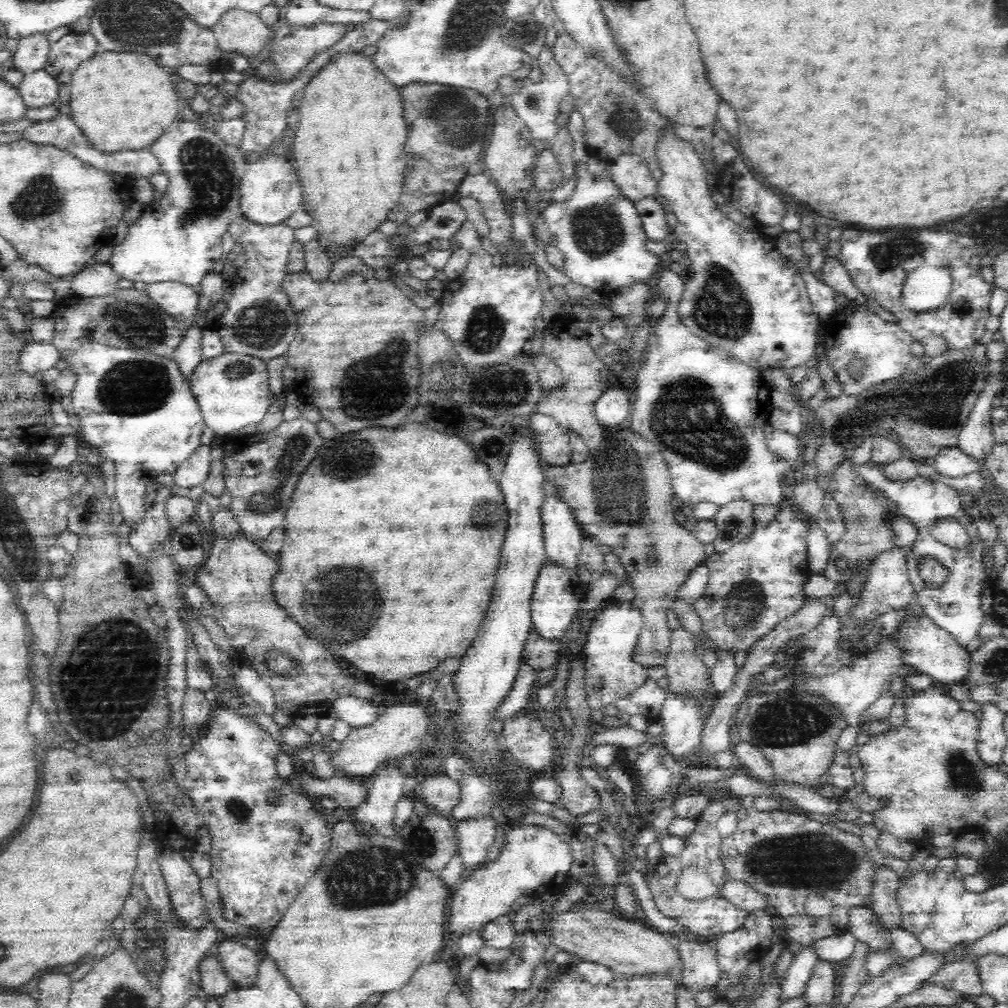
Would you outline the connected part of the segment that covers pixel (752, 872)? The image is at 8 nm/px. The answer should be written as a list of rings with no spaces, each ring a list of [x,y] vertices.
[[[743,807],[737,812],[740,822],[736,832],[721,843],[723,863],[732,880],[756,888],[768,897],[770,912],[782,914],[783,918],[804,918],[812,896],[830,902],[833,907],[820,918],[811,916],[812,926],[805,930],[800,926],[800,934],[792,934],[792,938],[784,936],[783,940],[806,947],[818,939],[848,933],[851,912],[868,907],[876,872],[870,849],[861,838],[836,826],[809,820],[802,813],[759,812],[756,808]]]

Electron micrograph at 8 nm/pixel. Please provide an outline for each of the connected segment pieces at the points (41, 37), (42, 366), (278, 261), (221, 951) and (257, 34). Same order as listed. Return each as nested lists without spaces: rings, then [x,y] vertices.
[[[35,34],[19,39],[18,47],[7,66],[24,75],[42,70],[47,64],[50,47],[45,34]]]
[[[28,340],[28,346],[23,348],[21,354],[21,369],[30,375],[54,368],[61,363],[60,351],[53,343],[33,343]]]
[[[239,205],[227,231],[243,247],[246,261],[242,268],[234,269],[230,280],[233,291],[226,302],[228,308],[213,327],[220,333],[227,352],[247,354],[263,361],[272,360],[287,353],[297,332],[296,314],[283,290],[286,262],[295,241],[294,229],[284,223],[264,226],[254,222],[244,216]]]
[[[232,937],[220,941],[215,952],[234,984],[248,986],[256,980],[257,968],[262,961],[260,951],[251,950],[239,937]]]
[[[232,8],[220,16],[213,26],[220,48],[242,54],[253,61],[265,57],[273,31],[264,24],[258,12]]]

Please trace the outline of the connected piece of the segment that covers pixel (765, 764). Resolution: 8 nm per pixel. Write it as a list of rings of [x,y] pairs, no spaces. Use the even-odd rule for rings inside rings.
[[[742,740],[735,746],[734,752],[746,773],[762,781],[775,781],[773,769],[766,754],[755,743]]]

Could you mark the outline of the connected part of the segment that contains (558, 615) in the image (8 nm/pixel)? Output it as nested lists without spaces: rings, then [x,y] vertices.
[[[546,562],[536,581],[535,593],[531,600],[533,630],[540,637],[550,642],[559,643],[564,638],[571,624],[576,620],[576,612],[585,591],[585,586],[586,584],[579,580],[575,570],[557,568]]]

